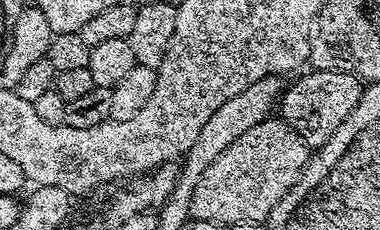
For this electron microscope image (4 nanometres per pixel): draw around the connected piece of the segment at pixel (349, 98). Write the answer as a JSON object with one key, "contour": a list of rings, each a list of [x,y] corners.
{"contour":[[[308,70],[305,76],[297,75],[292,85],[283,89],[278,101],[278,112],[287,127],[305,145],[319,146],[326,143],[332,129],[347,118],[350,110],[360,101],[362,81],[359,76],[346,76],[339,72]]]}

